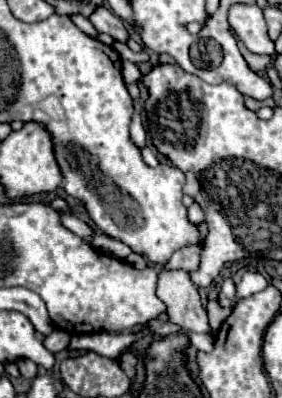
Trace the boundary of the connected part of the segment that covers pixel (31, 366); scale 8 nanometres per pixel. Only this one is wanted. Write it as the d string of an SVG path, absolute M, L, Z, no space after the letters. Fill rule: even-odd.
M20 359L16 362L21 377L24 379L34 379L38 373L38 366L29 359Z

